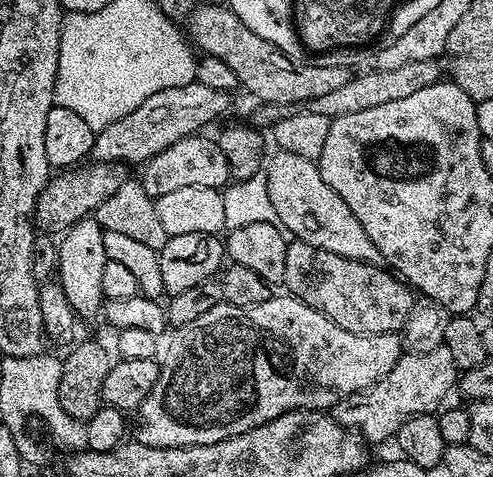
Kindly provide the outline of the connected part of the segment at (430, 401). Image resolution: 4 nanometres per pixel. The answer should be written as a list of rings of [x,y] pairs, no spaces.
[[[438,347],[424,355],[404,353],[381,381],[342,399],[333,409],[335,421],[350,431],[358,431],[368,444],[383,443],[390,435],[391,438],[398,436],[399,426],[406,419],[438,412],[444,406],[443,398],[453,391],[460,374],[453,353],[449,353],[447,347]]]

